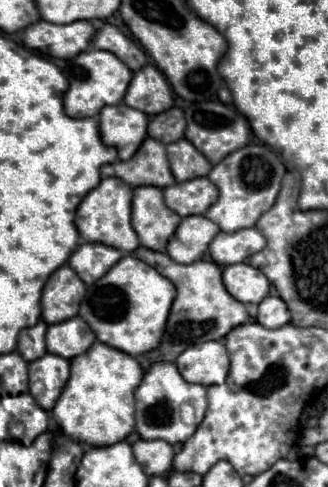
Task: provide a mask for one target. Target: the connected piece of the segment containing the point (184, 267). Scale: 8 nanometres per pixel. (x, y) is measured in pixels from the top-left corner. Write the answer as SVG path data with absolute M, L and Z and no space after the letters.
M142 246L134 250L134 256L144 260L146 264L150 264L152 268L156 268L168 280L172 280L172 284L178 290L172 310L170 310L170 316L168 316L168 326L166 326L166 334L164 334L162 344L154 352L144 356L150 362L156 362L156 360L174 362L178 358L178 354L182 354L188 346L200 344L206 340L222 340L232 328L248 322L250 316L248 316L244 304L234 300L228 294L228 290L224 288L222 268L216 262L198 260L194 264L178 264L178 262L170 260L168 254L154 252L154 250L142 248Z

